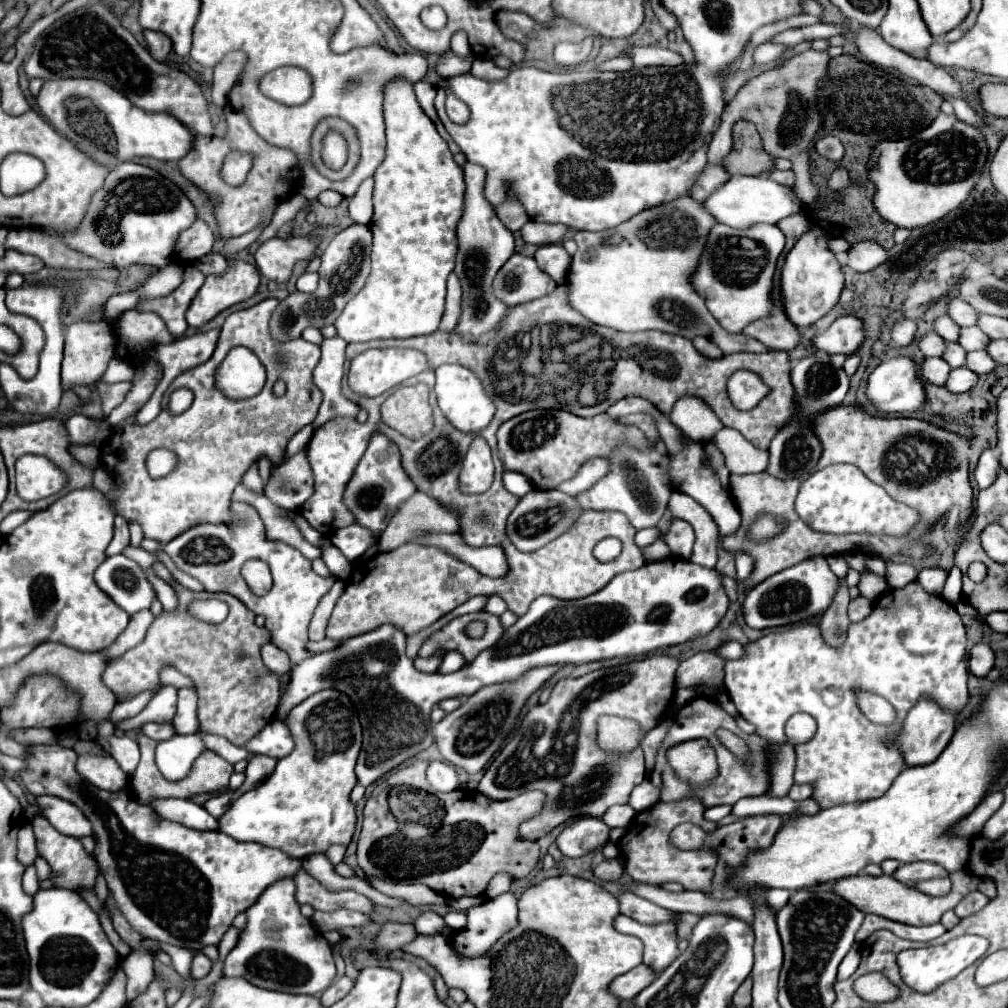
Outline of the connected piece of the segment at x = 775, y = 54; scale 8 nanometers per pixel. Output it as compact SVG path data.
M763 44L763 46L759 46L759 48L755 48L755 62L757 64L767 64L767 62L775 62L775 60L779 60L785 52L789 50L789 46L785 46L785 44Z

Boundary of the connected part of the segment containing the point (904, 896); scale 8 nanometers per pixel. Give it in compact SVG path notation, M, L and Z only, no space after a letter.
M961 870L950 873L949 877L952 881L951 892L947 896L927 896L915 888L905 886L903 882L895 880L893 876L867 876L867 874L859 874L859 876L849 876L849 878L841 878L835 882L835 894L839 894L841 898L845 898L847 902L851 902L853 906L859 906L861 912L865 914L877 914L895 922L903 922L903 924L913 924L913 926L925 926L925 924L935 924L939 922L939 918L947 912L953 910L961 898L965 898L969 892L977 890L979 878L971 876L967 870Z

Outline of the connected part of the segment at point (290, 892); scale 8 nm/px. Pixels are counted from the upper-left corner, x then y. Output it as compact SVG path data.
M293 878L273 882L257 902L247 908L247 926L239 934L237 946L227 954L223 974L245 978L253 986L289 994L321 994L335 980L331 944L319 934L315 924L301 916L295 902Z

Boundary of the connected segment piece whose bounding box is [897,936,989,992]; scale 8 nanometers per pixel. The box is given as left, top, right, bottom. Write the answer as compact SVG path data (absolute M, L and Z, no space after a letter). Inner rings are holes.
M961 936L943 946L927 946L927 948L931 950L919 948L919 950L903 950L897 954L897 966L903 982L917 992L931 992L939 984L947 982L949 978L955 978L961 970L965 970L967 966L977 962L981 956L985 956L989 942L981 936Z

